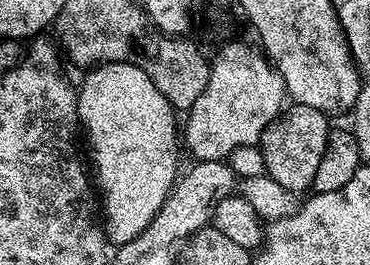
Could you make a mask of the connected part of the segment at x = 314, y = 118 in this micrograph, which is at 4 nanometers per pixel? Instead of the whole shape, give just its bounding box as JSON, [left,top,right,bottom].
[263,104,329,195]

